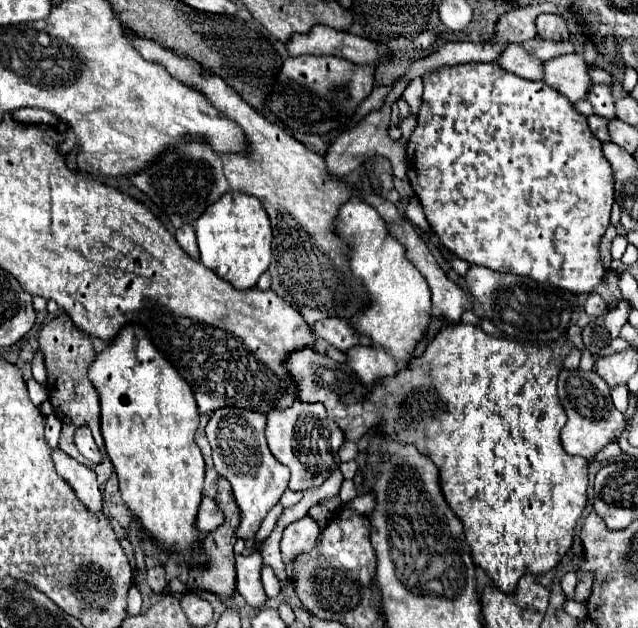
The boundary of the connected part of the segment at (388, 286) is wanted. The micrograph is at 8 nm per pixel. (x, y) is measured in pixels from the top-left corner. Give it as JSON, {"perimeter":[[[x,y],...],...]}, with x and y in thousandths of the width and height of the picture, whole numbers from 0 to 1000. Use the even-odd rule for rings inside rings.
{"perimeter":[[[550,315],[525,350],[525,369],[550,392],[550,433],[569,446],[575,468],[582,475],[578,490],[553,506],[553,519],[585,541],[585,551],[553,551],[547,567],[547,583],[563,596],[566,608],[582,615],[591,602],[616,599],[641,576],[641,564],[663,535],[663,522],[672,513],[676,490],[676,462],[669,446],[657,430],[635,411],[632,392],[607,373],[603,354],[594,347],[591,334]]]}

